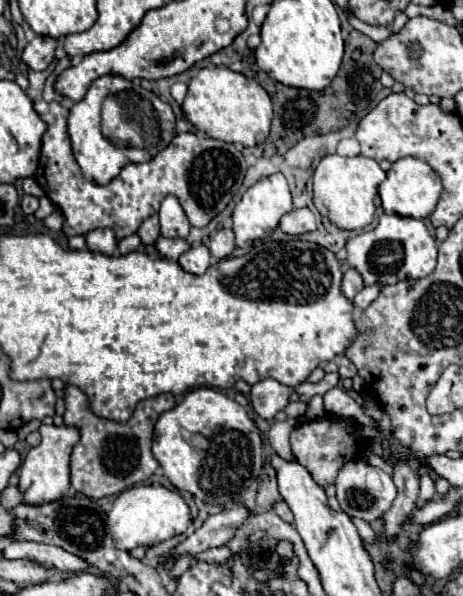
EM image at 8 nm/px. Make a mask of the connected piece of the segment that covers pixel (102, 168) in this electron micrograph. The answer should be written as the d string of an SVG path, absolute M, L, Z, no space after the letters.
M105 75L105 77L99 77L97 81L91 83L87 95L75 103L69 111L68 117L68 133L71 135L71 145L73 145L73 155L75 155L75 161L79 163L83 175L97 183L97 185L107 185L111 179L115 179L119 175L119 171L129 165L129 163L147 163L151 159L151 153L145 151L145 149L139 149L139 147L131 147L131 149L125 149L125 147L117 147L113 145L109 139L103 137L103 99L111 93L115 93L117 89L117 81L113 75Z

